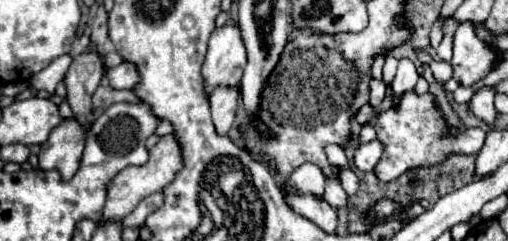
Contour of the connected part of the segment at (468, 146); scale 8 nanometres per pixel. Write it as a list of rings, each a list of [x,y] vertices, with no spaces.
[[[413,91],[405,93],[403,101],[399,103],[397,109],[387,109],[385,113],[381,113],[377,117],[373,115],[373,107],[365,105],[355,115],[355,119],[361,125],[371,121],[377,131],[377,139],[385,145],[385,153],[383,153],[379,165],[375,167],[375,173],[381,181],[393,181],[401,173],[405,173],[407,169],[413,169],[413,167],[437,165],[437,163],[445,161],[451,153],[475,155],[481,151],[481,147],[485,143],[483,129],[459,129],[459,131],[451,133],[441,111],[433,105],[433,97],[429,93],[425,93],[425,95],[417,95]]]

